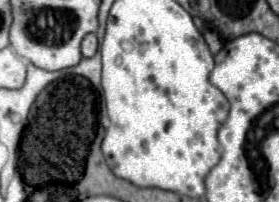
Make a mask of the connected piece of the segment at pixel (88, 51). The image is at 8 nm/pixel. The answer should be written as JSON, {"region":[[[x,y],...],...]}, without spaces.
{"region":[[[88,34],[84,40],[82,40],[82,56],[84,58],[90,58],[94,56],[98,50],[98,42],[96,42],[96,34]]]}

